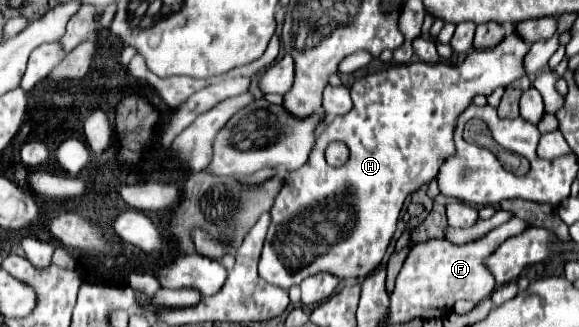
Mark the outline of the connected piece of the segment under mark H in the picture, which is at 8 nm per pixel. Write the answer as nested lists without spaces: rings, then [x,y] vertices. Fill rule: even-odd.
[[[510,33],[494,49],[470,53],[462,65],[412,61],[358,79],[350,87],[352,109],[326,127],[316,139],[308,161],[286,177],[276,195],[270,211],[272,223],[258,261],[258,275],[272,285],[290,289],[318,273],[330,273],[338,279],[364,279],[374,273],[396,231],[398,215],[408,193],[412,195],[428,185],[436,177],[442,159],[456,155],[452,131],[458,115],[472,105],[476,95],[488,97],[496,87],[506,87],[528,75],[524,69],[524,57],[529,49],[528,43]],[[330,141],[344,141],[350,147],[350,159],[346,165],[330,167],[326,163],[324,145]]]

